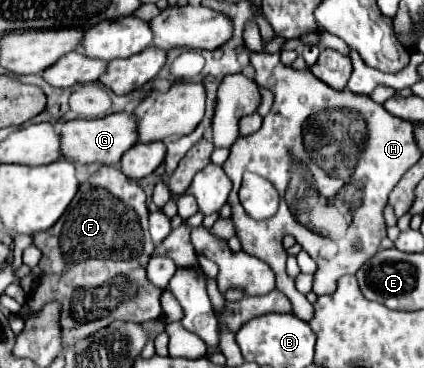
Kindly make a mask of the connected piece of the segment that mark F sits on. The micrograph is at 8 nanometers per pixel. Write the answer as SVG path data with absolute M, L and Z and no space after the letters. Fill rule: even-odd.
M104 166L96 176L82 182L78 194L74 196L70 208L62 214L62 218L50 230L34 234L34 246L42 252L38 266L44 274L38 288L32 292L32 296L28 296L26 306L38 310L52 300L58 300L62 304L60 324L64 336L64 350L70 348L78 338L86 338L106 328L114 320L148 322L156 320L162 314L162 290L146 280L146 264L154 250L154 242L148 232L146 194L134 180L126 178L120 168Z

